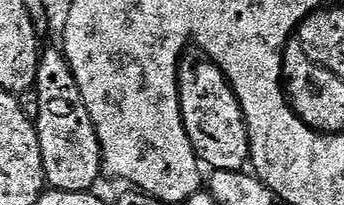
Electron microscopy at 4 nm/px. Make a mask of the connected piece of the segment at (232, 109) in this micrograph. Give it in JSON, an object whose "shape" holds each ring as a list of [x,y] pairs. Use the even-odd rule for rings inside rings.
{"shape":[[[199,58],[196,64],[187,59],[180,63],[179,109],[183,115],[183,125],[187,131],[187,137],[200,165],[207,167],[208,164],[211,172],[242,172],[248,167],[251,158],[251,143],[247,133],[247,123],[243,117],[239,99],[217,65],[206,58]]]}

